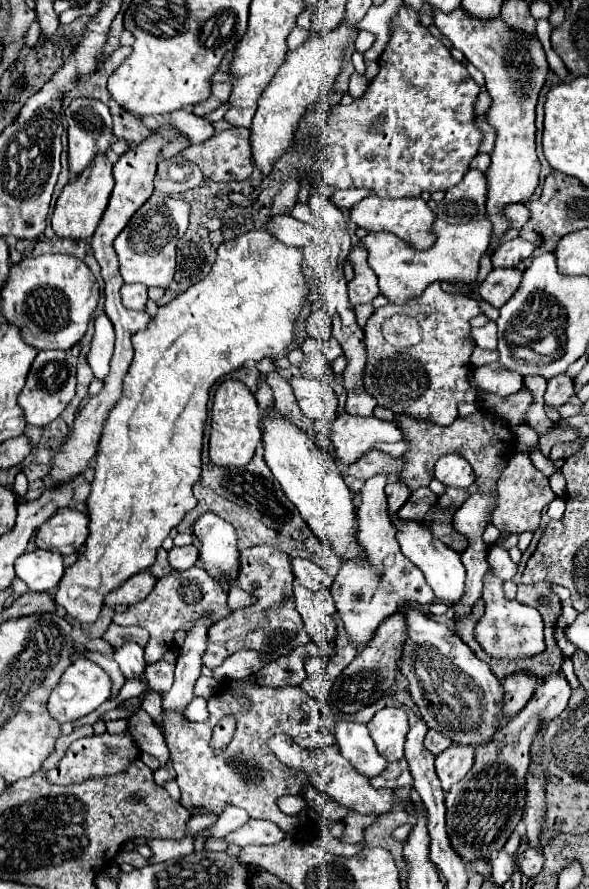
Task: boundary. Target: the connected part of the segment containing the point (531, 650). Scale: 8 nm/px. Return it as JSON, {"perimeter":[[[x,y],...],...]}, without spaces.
{"perimeter":[[[489,571],[483,577],[483,599],[485,599],[485,615],[475,627],[475,635],[483,651],[491,657],[507,657],[507,659],[523,659],[523,657],[535,657],[543,653],[543,621],[537,609],[519,603],[517,599],[509,601],[503,595],[503,581]]]}

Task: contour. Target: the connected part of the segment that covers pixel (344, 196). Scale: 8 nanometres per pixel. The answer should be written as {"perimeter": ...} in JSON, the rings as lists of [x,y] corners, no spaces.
{"perimeter":[[[345,189],[345,191],[335,191],[335,195],[333,195],[333,203],[337,205],[337,207],[341,207],[341,209],[351,209],[357,201],[361,201],[363,197],[369,197],[371,195],[371,191],[367,191],[367,189]]]}

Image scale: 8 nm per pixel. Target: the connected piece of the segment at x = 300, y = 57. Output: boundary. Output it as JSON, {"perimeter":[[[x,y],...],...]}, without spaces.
{"perimeter":[[[339,25],[335,31],[331,31],[327,37],[311,37],[307,39],[299,49],[291,51],[287,55],[287,61],[277,69],[269,85],[263,89],[259,101],[257,101],[257,113],[251,123],[251,161],[261,171],[261,175],[269,175],[275,161],[285,155],[289,149],[295,129],[299,125],[299,119],[305,115],[307,107],[319,99],[319,93],[325,85],[335,81],[339,75],[339,65],[343,61],[343,55],[347,53],[347,47],[357,37],[357,27],[349,29],[347,25]]]}

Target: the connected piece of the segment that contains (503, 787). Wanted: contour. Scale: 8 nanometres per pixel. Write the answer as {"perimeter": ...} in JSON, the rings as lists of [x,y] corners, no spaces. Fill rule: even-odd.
{"perimeter":[[[553,673],[539,683],[529,705],[523,707],[511,723],[505,723],[499,729],[495,741],[491,741],[491,745],[477,747],[473,769],[447,793],[447,833],[453,849],[463,859],[473,861],[493,857],[515,831],[525,809],[525,773],[531,761],[531,739],[543,725],[553,721],[567,707],[569,695],[571,687],[563,673]]]}

